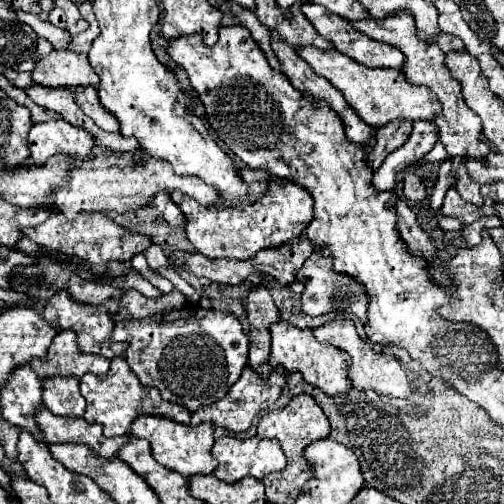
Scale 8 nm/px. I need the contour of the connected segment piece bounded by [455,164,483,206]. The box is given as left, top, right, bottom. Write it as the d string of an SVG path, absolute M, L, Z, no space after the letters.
M463 164L457 168L455 190L461 194L461 198L465 202L471 202L471 204L477 204L477 206L483 204L481 202L481 194L479 194L479 182L471 180L471 176L469 176L469 172L467 172L467 168Z

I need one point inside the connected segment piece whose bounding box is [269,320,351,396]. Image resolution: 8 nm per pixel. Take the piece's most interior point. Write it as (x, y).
(323, 365)

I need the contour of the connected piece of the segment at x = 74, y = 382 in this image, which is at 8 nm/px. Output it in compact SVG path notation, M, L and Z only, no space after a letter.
M45 378L43 404L55 416L81 418L85 414L85 398L79 392L79 378Z

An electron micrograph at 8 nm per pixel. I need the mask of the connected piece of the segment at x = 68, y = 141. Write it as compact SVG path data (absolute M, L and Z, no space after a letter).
M49 120L33 124L29 132L31 156L29 164L43 164L55 154L69 154L73 158L87 158L95 146L95 138L65 120Z

